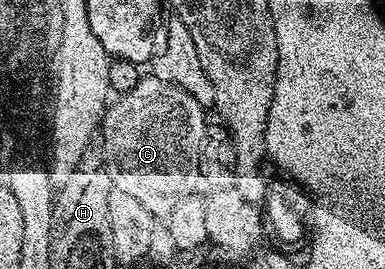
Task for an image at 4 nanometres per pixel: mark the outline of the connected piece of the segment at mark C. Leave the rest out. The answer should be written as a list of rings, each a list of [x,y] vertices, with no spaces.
[[[152,75],[142,76],[137,85],[131,87],[131,91],[120,94],[106,108],[99,124],[100,140],[101,137],[105,140],[103,157],[112,176],[114,190],[139,199],[139,203],[143,203],[143,207],[147,207],[147,211],[151,211],[153,217],[168,218],[175,203],[190,196],[196,190],[193,188],[202,180],[199,171],[199,151],[205,138],[205,113],[203,106],[191,95],[187,95],[187,91]]]

